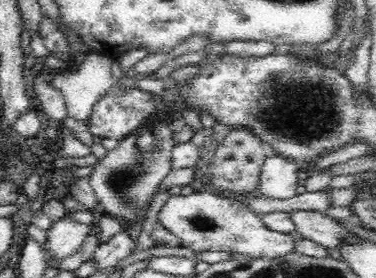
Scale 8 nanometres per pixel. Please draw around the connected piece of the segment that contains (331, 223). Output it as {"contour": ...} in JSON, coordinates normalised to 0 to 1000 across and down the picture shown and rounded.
{"contour":[[[777,759],[771,788],[785,802],[787,835],[864,896],[902,896],[904,881],[936,860],[936,838],[899,799],[840,759]]]}

